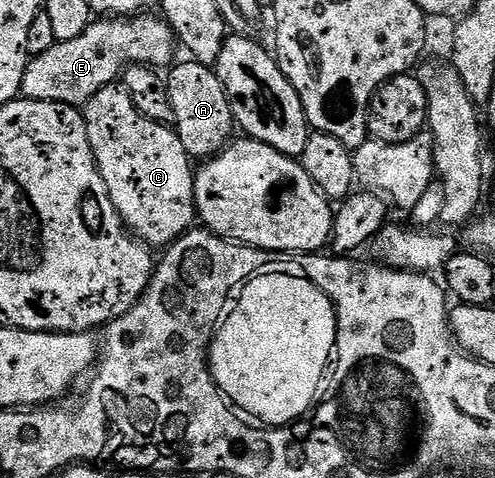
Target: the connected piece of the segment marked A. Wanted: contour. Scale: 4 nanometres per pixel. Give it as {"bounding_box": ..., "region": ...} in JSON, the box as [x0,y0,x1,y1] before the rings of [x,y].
{"bounding_box":[166,63,237,158],"region":[[[176,63],[170,69],[172,72],[166,73],[169,102],[173,102],[175,115],[173,127],[181,138],[181,146],[185,146],[188,156],[210,158],[227,147],[237,125],[231,113],[229,98],[214,71],[205,64],[186,63]]]}

